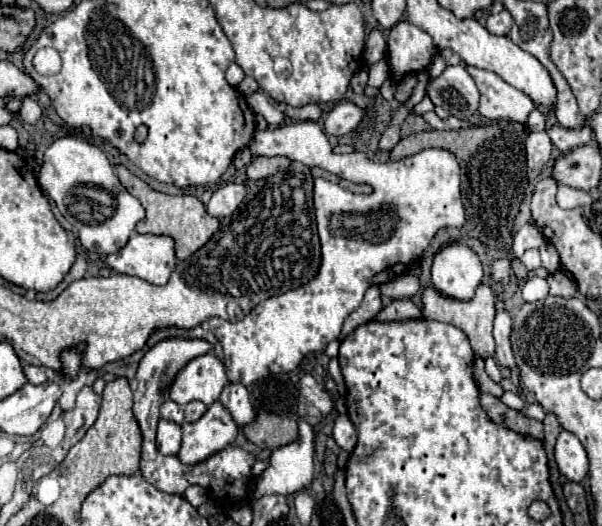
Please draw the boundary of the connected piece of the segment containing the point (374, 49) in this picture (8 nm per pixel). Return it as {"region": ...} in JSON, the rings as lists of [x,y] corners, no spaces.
{"region":[[[374,29],[374,31],[370,33],[370,37],[368,37],[368,41],[366,41],[364,57],[366,57],[368,63],[374,65],[376,61],[380,61],[380,59],[384,57],[384,53],[386,53],[386,41],[384,41],[382,33],[380,33],[378,29]]]}

